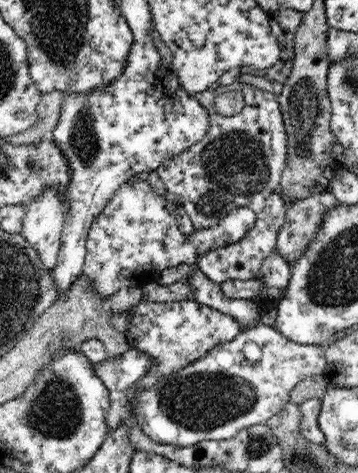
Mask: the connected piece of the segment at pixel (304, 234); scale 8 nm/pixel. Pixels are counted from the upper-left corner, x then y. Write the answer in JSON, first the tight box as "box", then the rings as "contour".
{"box":[277,190,336,267],"contour":[[[328,190],[288,206],[283,226],[277,235],[277,250],[291,267],[305,253],[305,249],[319,232],[323,215],[335,202],[336,197]]]}

